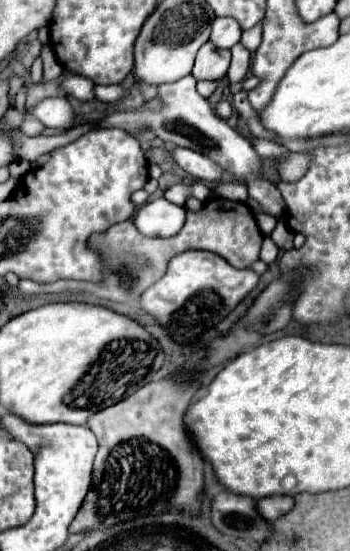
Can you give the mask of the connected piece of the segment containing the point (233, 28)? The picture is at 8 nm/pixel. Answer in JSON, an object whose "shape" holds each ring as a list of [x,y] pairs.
{"shape":[[[217,17],[211,27],[213,27],[211,43],[217,49],[231,49],[235,43],[239,43],[243,33],[239,29],[239,23],[233,17]]]}

